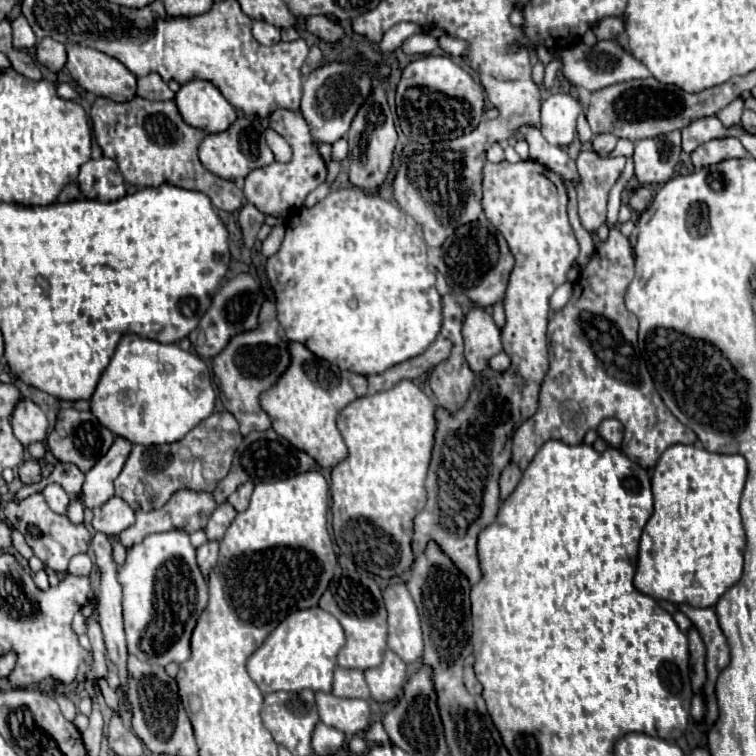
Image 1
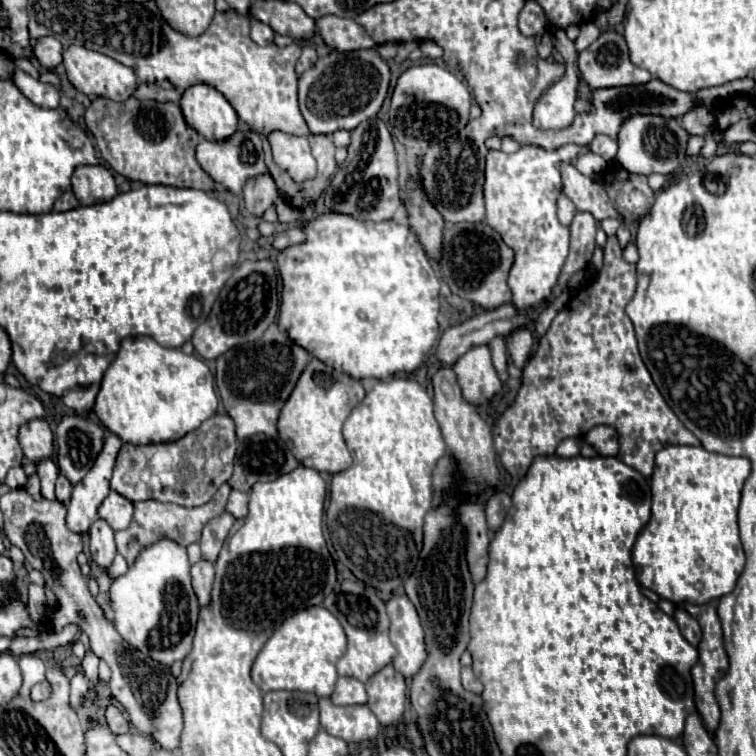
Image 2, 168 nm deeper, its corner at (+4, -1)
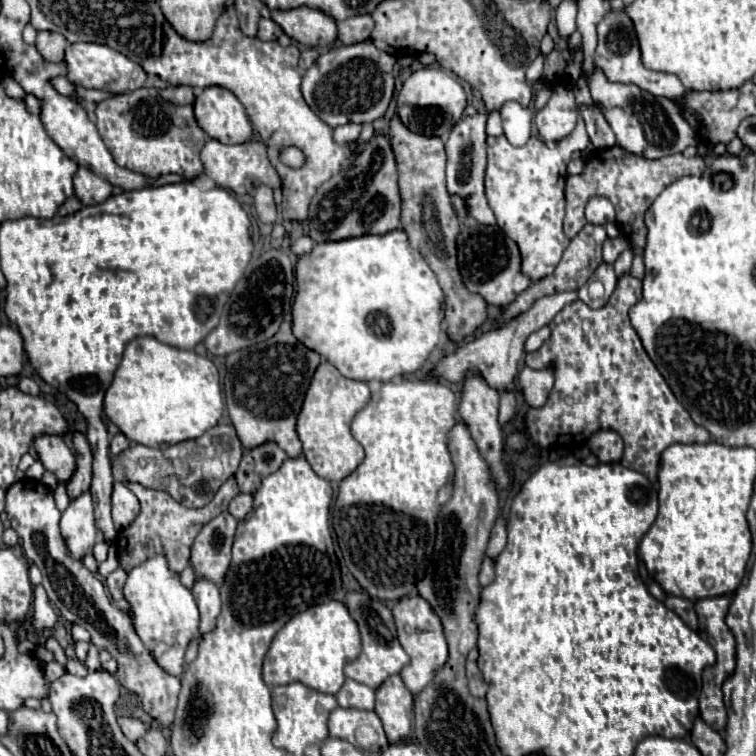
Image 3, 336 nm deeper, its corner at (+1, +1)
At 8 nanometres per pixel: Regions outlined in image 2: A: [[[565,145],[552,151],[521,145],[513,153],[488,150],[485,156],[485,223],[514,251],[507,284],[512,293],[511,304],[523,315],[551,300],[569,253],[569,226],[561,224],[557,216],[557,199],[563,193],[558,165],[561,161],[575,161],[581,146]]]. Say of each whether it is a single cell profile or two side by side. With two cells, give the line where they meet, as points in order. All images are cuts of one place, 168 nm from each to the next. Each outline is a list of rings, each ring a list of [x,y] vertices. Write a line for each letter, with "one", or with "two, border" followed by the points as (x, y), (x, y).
A: one

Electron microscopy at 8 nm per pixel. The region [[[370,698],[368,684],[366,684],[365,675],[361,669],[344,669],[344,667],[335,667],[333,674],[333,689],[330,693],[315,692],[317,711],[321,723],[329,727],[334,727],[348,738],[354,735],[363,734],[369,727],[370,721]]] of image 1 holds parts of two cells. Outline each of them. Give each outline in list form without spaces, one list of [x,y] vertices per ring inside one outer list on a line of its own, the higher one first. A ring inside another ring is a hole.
[[[340,666],[335,667],[331,693],[335,697],[347,699],[370,700],[371,698],[363,671],[361,669],[344,669]]]
[[[315,692],[315,700],[321,723],[338,729],[348,738],[363,734],[372,723],[370,700],[335,697],[331,692]]]

